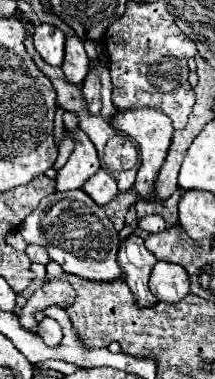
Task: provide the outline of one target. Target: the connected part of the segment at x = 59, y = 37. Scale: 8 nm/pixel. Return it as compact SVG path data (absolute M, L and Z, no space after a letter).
M41 23L35 27L33 43L41 59L53 67L61 67L65 57L65 35L53 25Z

